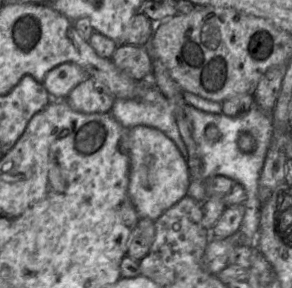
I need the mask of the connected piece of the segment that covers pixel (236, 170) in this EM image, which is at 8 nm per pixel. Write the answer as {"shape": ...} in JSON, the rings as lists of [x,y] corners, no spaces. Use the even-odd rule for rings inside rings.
{"shape":[[[254,104],[246,114],[238,117],[229,117],[222,113],[213,114],[203,112],[191,105],[184,107],[184,113],[190,121],[191,134],[202,160],[201,176],[198,179],[191,180],[187,195],[203,203],[208,198],[205,182],[207,179],[217,175],[227,176],[235,182],[240,183],[247,194],[247,199],[244,202],[245,214],[240,227],[240,245],[253,247],[257,250],[261,209],[258,183],[273,137],[272,112],[266,112]],[[244,133],[250,134],[255,141],[255,148],[252,152],[245,153],[238,146],[238,139]]]}

